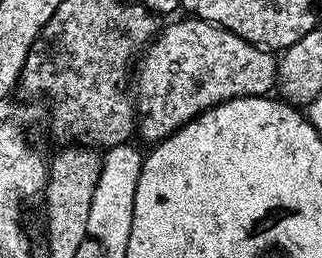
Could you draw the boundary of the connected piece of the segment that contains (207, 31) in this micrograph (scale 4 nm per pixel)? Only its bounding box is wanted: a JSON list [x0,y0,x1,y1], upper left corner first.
[132,16,279,144]

